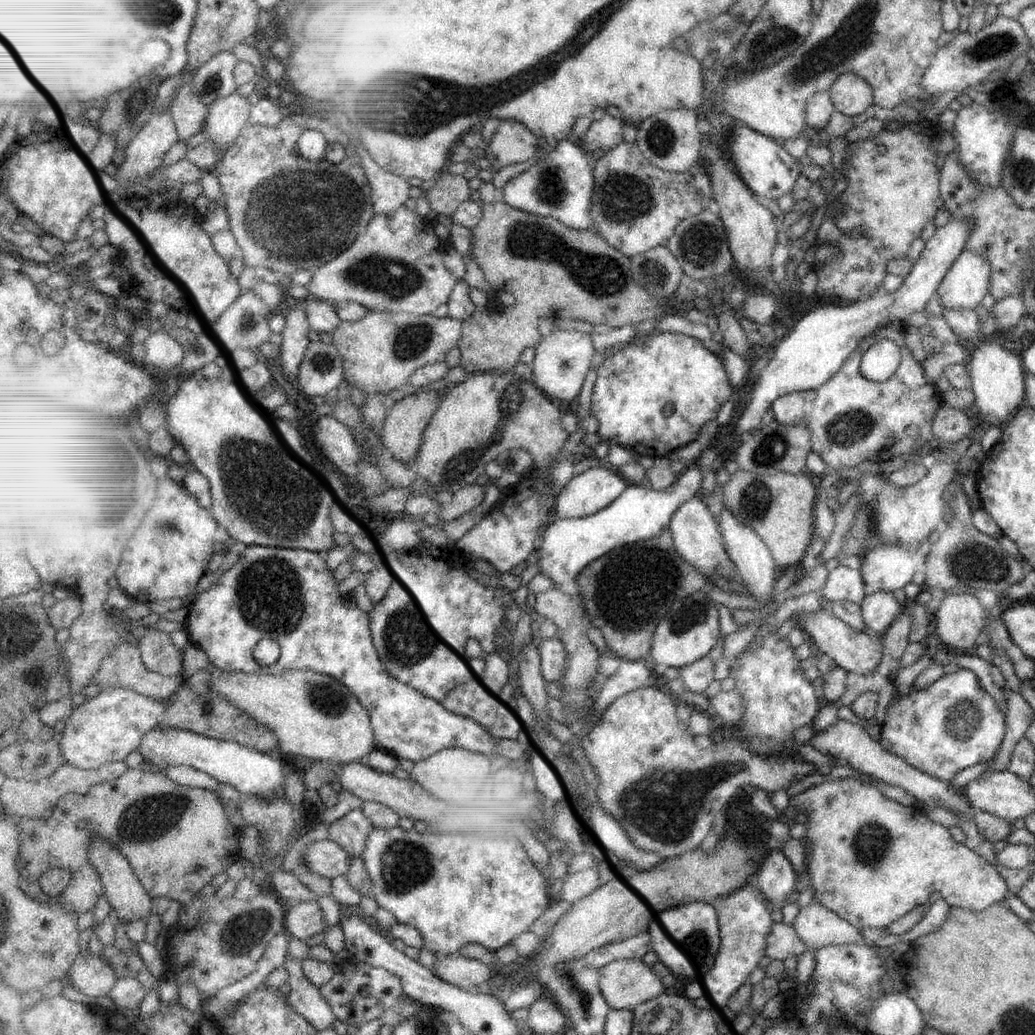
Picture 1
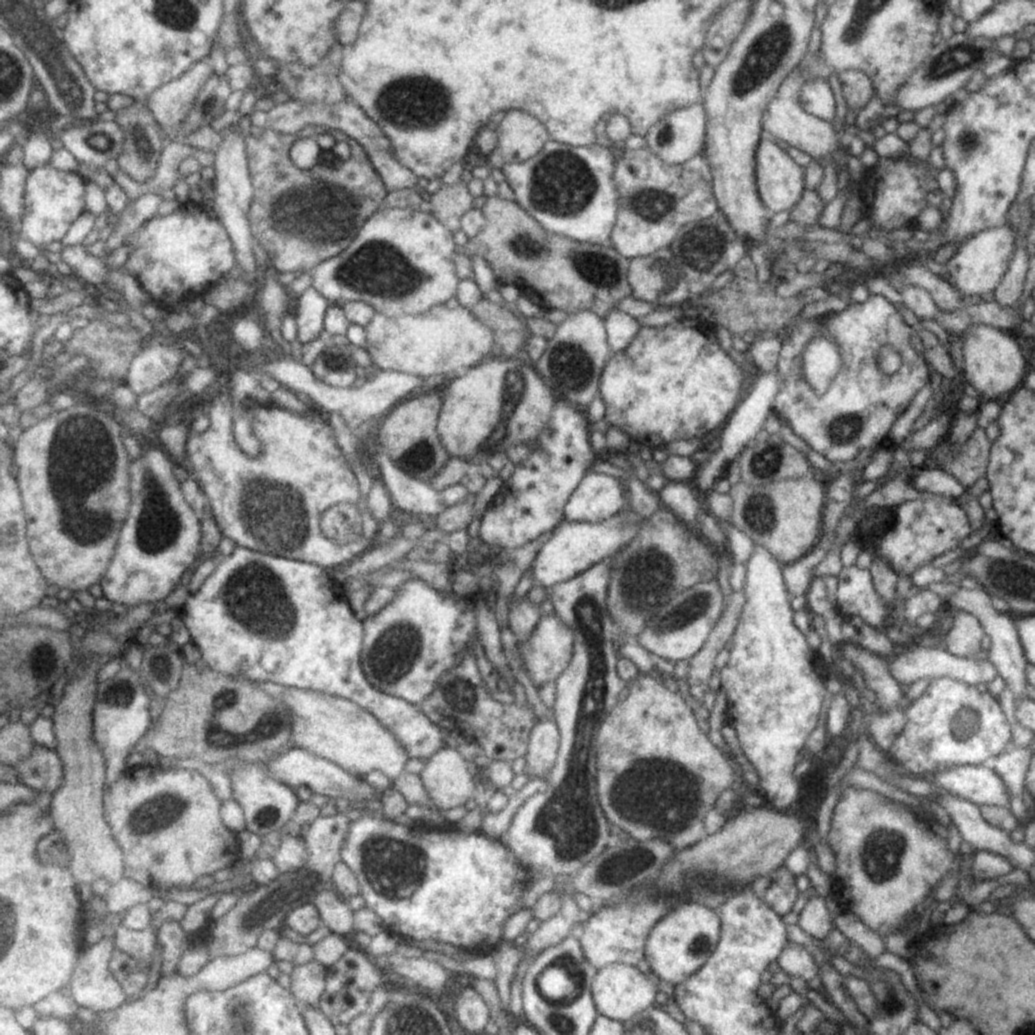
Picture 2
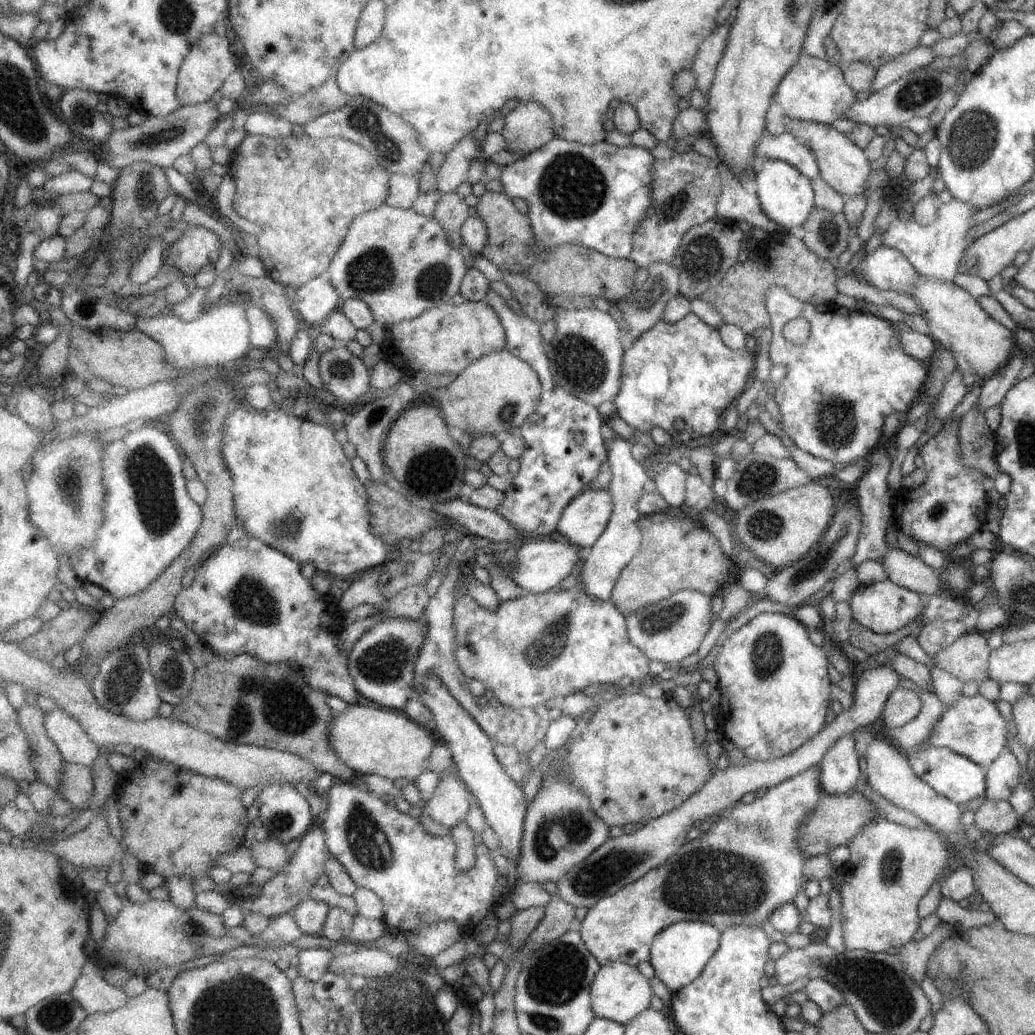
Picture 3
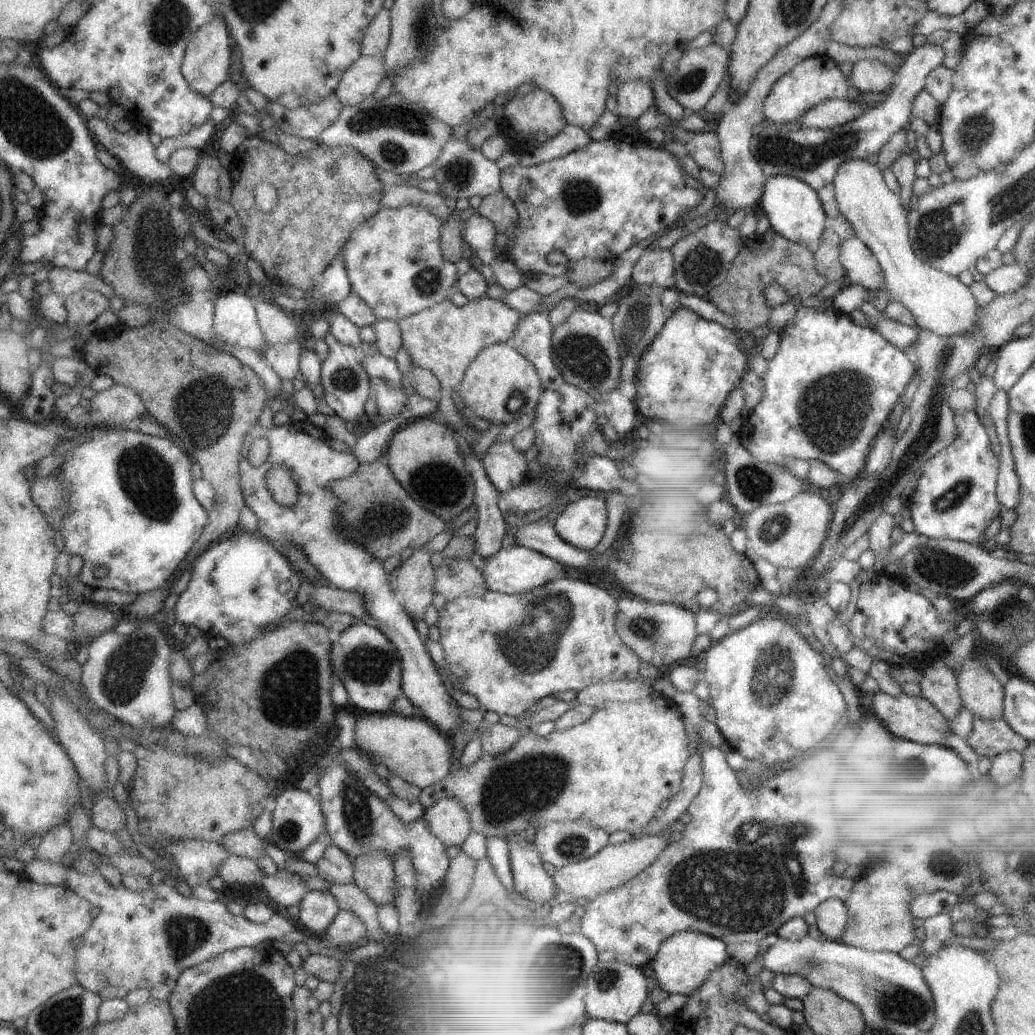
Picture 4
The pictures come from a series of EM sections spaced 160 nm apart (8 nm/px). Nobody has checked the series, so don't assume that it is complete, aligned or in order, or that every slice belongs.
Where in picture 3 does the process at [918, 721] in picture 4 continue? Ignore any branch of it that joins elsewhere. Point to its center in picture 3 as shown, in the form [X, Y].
[901, 705]

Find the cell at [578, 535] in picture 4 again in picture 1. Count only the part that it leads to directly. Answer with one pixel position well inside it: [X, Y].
[597, 489]

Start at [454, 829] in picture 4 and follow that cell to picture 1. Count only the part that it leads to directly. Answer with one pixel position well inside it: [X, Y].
[454, 775]

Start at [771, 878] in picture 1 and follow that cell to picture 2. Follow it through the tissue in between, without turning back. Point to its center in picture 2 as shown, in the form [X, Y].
[781, 893]

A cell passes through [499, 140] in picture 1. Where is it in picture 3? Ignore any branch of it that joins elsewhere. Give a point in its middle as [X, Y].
[529, 126]

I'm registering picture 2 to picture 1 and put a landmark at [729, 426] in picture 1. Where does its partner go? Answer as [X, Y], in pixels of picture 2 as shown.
[730, 425]

